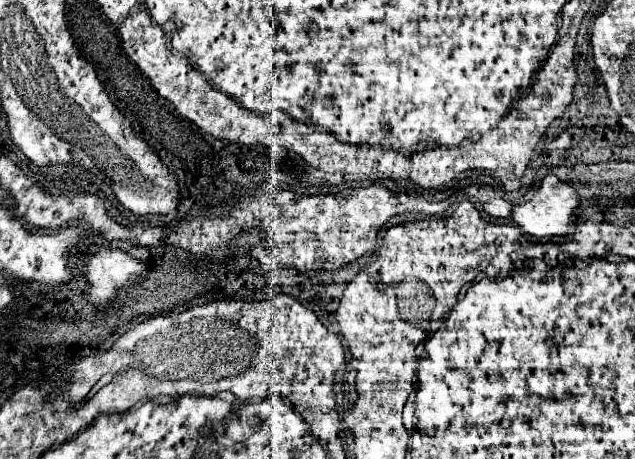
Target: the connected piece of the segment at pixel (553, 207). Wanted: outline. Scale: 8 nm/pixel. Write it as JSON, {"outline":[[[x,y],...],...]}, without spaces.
{"outline":[[[547,175],[543,185],[537,187],[533,199],[523,203],[523,223],[517,225],[521,225],[525,233],[539,239],[567,235],[567,225],[577,205],[577,193],[569,187],[569,183]]]}

